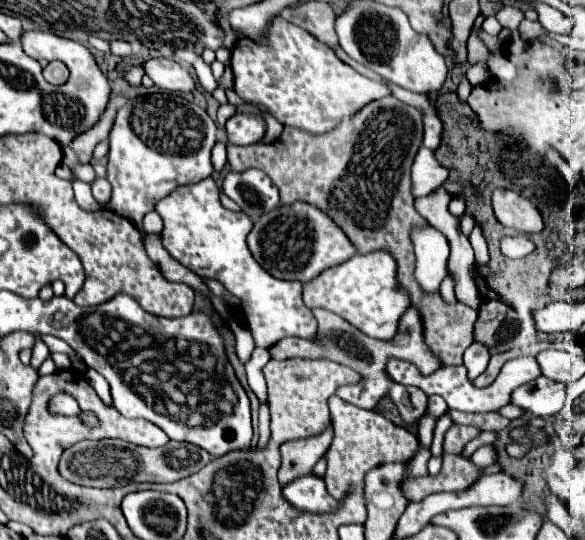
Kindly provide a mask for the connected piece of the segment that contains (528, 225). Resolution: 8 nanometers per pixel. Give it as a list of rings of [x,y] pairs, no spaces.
[[[496,188],[492,194],[494,214],[500,224],[524,234],[534,234],[544,228],[538,208],[524,196],[508,188]]]

